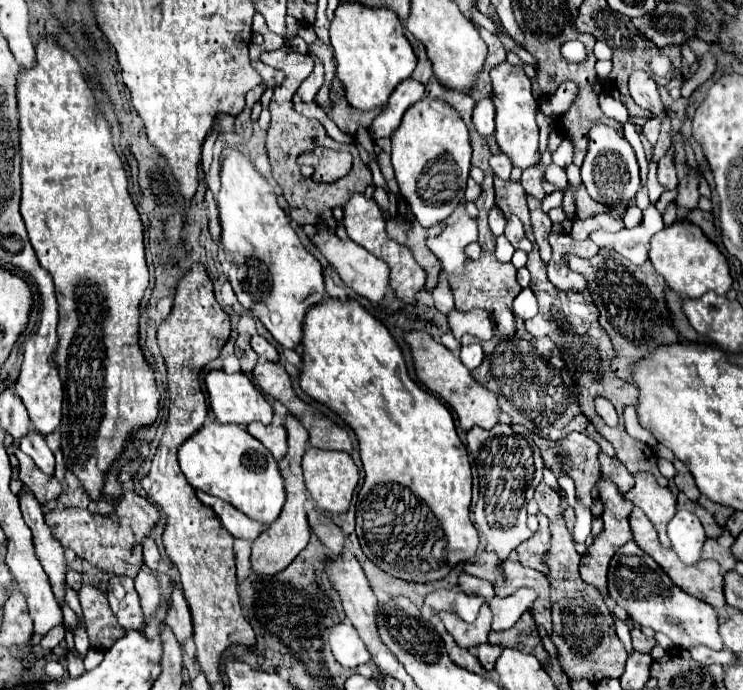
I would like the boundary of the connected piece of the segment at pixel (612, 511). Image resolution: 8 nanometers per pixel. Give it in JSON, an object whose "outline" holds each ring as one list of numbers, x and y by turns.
{"outline":[[601,473,599,481,597,481,597,491,599,491,599,499,603,503,603,523,605,523,605,531,591,543,591,547,587,549,587,555,581,559,581,577,583,581,589,581,591,585,597,585,597,589,601,593,607,591,607,567,609,567,609,561,613,557,613,553,625,545,629,539,631,539,631,529,629,529,629,513,633,509,633,503,629,503,617,489,617,485,613,481,609,481,609,477,605,477]]}

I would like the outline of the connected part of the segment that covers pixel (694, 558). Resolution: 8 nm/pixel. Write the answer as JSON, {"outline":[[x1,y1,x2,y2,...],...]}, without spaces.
{"outline":[[685,509,677,511,675,517,669,521,667,533,675,553,683,563,693,565,701,559,701,545,705,541,705,531,693,513]]}

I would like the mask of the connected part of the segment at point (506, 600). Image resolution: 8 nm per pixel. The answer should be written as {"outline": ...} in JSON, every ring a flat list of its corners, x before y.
{"outline":[[519,589,509,597,493,597,489,601,489,607,493,611,493,631,505,631,515,625,515,621,533,605,537,599,537,593,533,589]]}

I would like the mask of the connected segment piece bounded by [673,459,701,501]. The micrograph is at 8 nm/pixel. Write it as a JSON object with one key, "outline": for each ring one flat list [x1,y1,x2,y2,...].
{"outline":[[673,459,673,465,675,465,675,485,679,487,679,491,683,491,691,501,697,501,699,499,699,489,697,489,697,485,695,485,695,479,693,479,693,475,689,473,689,469,685,469,685,465,679,461,679,459]]}

